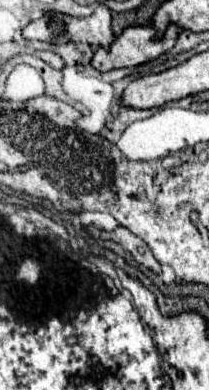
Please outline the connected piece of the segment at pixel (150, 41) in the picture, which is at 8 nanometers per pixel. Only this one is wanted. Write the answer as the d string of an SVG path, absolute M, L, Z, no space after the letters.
M177 25L167 27L167 37L157 41L157 31L153 27L127 27L109 49L97 49L91 65L105 73L119 67L135 67L141 63L147 63L161 53L169 51L179 35Z

